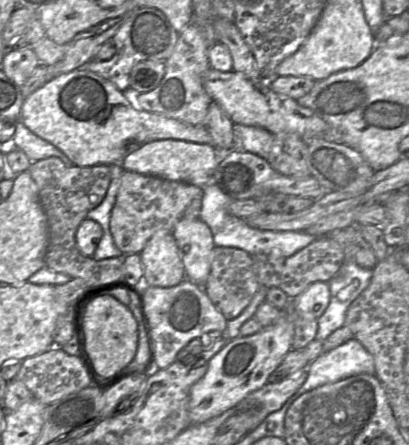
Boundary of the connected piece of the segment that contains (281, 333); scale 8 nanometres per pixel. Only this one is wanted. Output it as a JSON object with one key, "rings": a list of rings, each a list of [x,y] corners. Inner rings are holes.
{"rings":[[[281,311],[279,320],[249,336],[228,340],[209,361],[206,374],[190,390],[189,416],[192,424],[200,424],[240,403],[248,394],[268,383],[271,373],[292,350],[294,324]]]}

